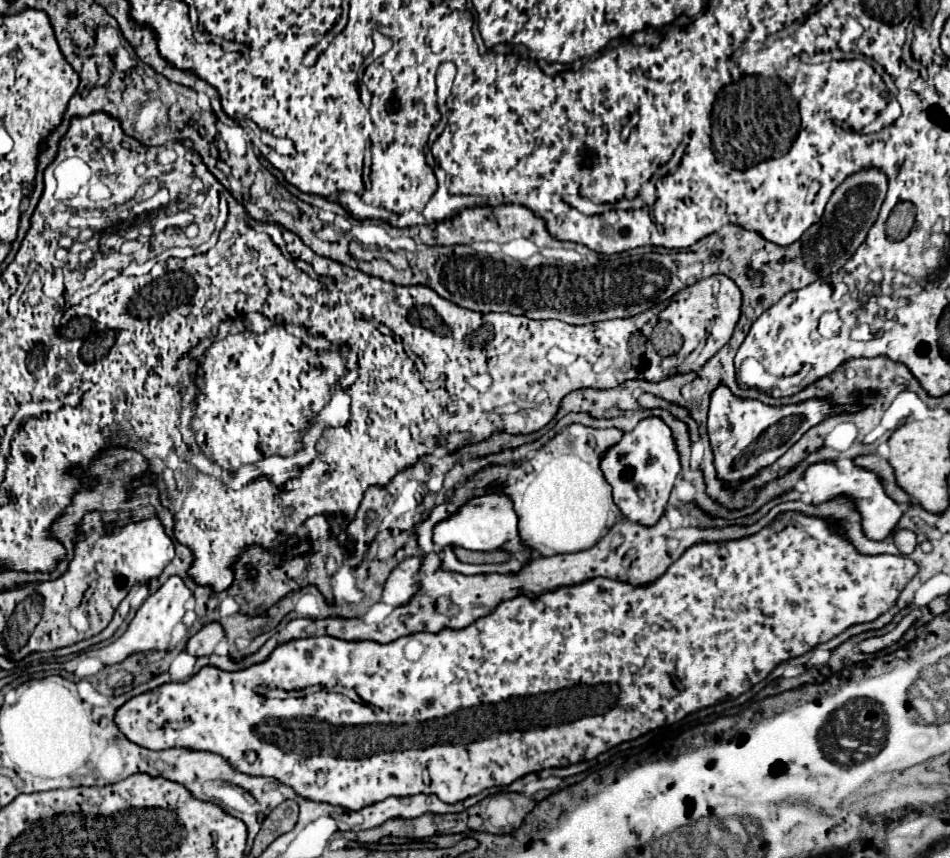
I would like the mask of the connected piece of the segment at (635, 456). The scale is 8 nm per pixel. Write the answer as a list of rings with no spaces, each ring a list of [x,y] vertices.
[[[655,416],[641,420],[635,430],[623,434],[617,446],[607,450],[601,460],[601,470],[613,486],[615,504],[629,520],[639,520],[639,510],[661,510],[661,506],[667,506],[671,488],[681,470],[669,426]]]

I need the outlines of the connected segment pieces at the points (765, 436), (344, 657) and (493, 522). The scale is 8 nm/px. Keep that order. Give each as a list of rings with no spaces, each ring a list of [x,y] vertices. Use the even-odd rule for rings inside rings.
[[[719,386],[717,392],[713,392],[711,398],[711,410],[707,420],[707,430],[715,428],[715,438],[711,438],[711,450],[713,450],[713,464],[717,470],[717,478],[725,484],[727,490],[741,486],[745,480],[755,476],[765,466],[771,466],[779,456],[783,456],[811,426],[821,422],[821,418],[827,418],[829,414],[839,414],[841,410],[855,412],[857,406],[849,408],[837,408],[829,406],[825,400],[807,400],[801,404],[791,406],[765,406],[759,400],[753,400],[749,408],[749,400],[737,398],[729,392],[729,388]],[[751,410],[765,410],[765,414],[757,414]],[[731,416],[735,416],[735,424],[731,426]]]
[[[789,512],[789,514],[783,516],[783,520],[785,520],[785,522],[781,522],[781,524],[787,524],[787,526],[781,526],[781,528],[767,526],[767,528],[763,528],[761,532],[757,532],[757,534],[753,534],[753,536],[747,536],[747,538],[741,538],[741,540],[731,540],[731,542],[721,542],[721,544],[697,544],[697,546],[691,546],[677,562],[673,562],[673,566],[669,566],[669,570],[667,570],[657,582],[653,582],[653,586],[647,586],[647,588],[643,588],[643,586],[625,586],[623,582],[609,582],[609,578],[593,578],[593,582],[583,582],[581,586],[561,588],[561,590],[557,590],[557,592],[543,594],[543,596],[539,596],[539,598],[535,598],[535,600],[531,600],[531,598],[513,598],[513,600],[509,600],[509,602],[501,602],[499,608],[497,608],[493,614],[489,614],[489,616],[485,616],[485,618],[479,618],[477,622],[473,622],[473,624],[467,626],[465,630],[441,630],[441,634],[421,634],[421,632],[419,632],[419,634],[415,634],[415,640],[423,644],[423,654],[421,654],[421,658],[419,658],[417,662],[411,662],[411,660],[405,658],[405,644],[407,644],[409,636],[399,638],[399,640],[395,640],[395,642],[391,642],[391,644],[377,644],[377,642],[369,642],[369,640],[365,640],[365,642],[345,642],[345,640],[339,640],[339,638],[333,638],[333,636],[301,638],[301,640],[287,642],[285,646],[277,646],[277,650],[273,650],[273,654],[269,656],[269,660],[265,660],[263,664],[251,666],[251,668],[247,668],[247,670],[223,672],[223,670],[219,670],[219,668],[215,668],[215,666],[205,666],[205,668],[201,668],[201,670],[199,670],[191,680],[187,680],[187,682],[169,682],[169,684],[163,684],[163,686],[159,686],[159,688],[155,688],[155,690],[151,690],[151,692],[145,692],[145,694],[141,694],[141,696],[135,696],[135,698],[131,698],[129,702],[125,702],[125,704],[117,710],[115,722],[117,722],[117,726],[121,728],[121,732],[123,732],[131,742],[137,742],[139,746],[145,746],[145,748],[149,748],[149,750],[187,748],[187,750],[213,752],[213,754],[223,756],[231,766],[235,766],[237,772],[243,772],[243,774],[249,774],[249,776],[271,776],[271,778],[275,778],[275,780],[279,780],[279,782],[291,786],[301,798],[307,798],[307,800],[313,800],[313,802],[327,802],[327,804],[343,806],[343,808],[349,808],[349,810],[361,810],[361,808],[365,808],[365,806],[369,806],[369,804],[375,804],[375,802],[381,802],[381,800],[385,800],[385,798],[389,798],[389,796],[435,794],[435,796],[439,796],[443,802],[453,804],[453,802],[465,800],[465,798],[469,798],[469,796],[475,796],[475,794],[479,794],[479,792],[483,792],[485,788],[491,788],[491,786],[509,786],[509,784],[515,782],[517,778],[521,778],[521,776],[525,776],[525,774],[531,774],[531,772],[539,772],[539,770],[543,770],[543,768],[557,768],[557,766],[569,766],[569,764],[575,764],[575,762],[581,762],[581,760],[593,760],[593,758],[599,756],[601,752],[607,752],[609,748],[613,748],[613,746],[617,746],[617,744],[621,744],[621,742],[635,740],[635,738],[639,738],[639,736],[643,736],[643,734],[647,734],[647,732],[651,732],[651,730],[655,730],[655,728],[671,726],[671,724],[683,720],[687,714],[691,714],[691,712],[695,712],[695,710],[699,710],[699,708],[707,708],[707,706],[711,706],[711,704],[723,700],[725,696],[733,696],[733,698],[741,696],[743,692],[747,692],[749,688],[753,688],[757,682],[765,680],[767,674],[769,674],[775,666],[779,666],[781,662],[787,662],[787,660],[791,660],[791,658],[797,658],[797,656],[807,654],[807,652],[809,652],[811,648],[815,648],[817,644],[829,642],[831,638],[839,636],[843,630],[847,630],[847,628],[853,626],[853,624],[873,622],[875,618],[879,618],[883,612],[887,612],[887,610],[897,602],[897,598],[899,598],[901,590],[905,588],[905,584],[907,584],[907,582],[917,574],[917,570],[919,570],[917,564],[915,564],[911,558],[907,558],[907,556],[891,556],[891,554],[883,554],[883,556],[863,556],[863,554],[859,554],[859,552],[853,548],[851,542],[847,542],[845,538],[841,538],[841,536],[835,532],[835,526],[829,524],[829,520],[823,520],[823,518],[809,518],[809,516],[803,516],[803,514],[799,514],[799,512]],[[335,686],[341,686],[341,688],[347,688],[347,690],[355,690],[357,696],[361,698],[361,702],[353,702],[349,696],[339,694],[339,692],[333,692]]]
[[[493,494],[473,498],[467,502],[455,516],[439,522],[433,532],[435,544],[443,544],[443,566],[445,570],[457,570],[461,574],[481,574],[481,572],[517,572],[525,564],[523,558],[519,556],[529,556],[529,550],[521,548],[521,538],[517,534],[517,516],[513,514],[513,506],[509,506],[509,498],[493,498]],[[459,546],[473,546],[473,550],[483,550],[483,552],[493,552],[493,550],[507,550],[509,560],[502,564],[469,564],[459,562],[453,548]]]

